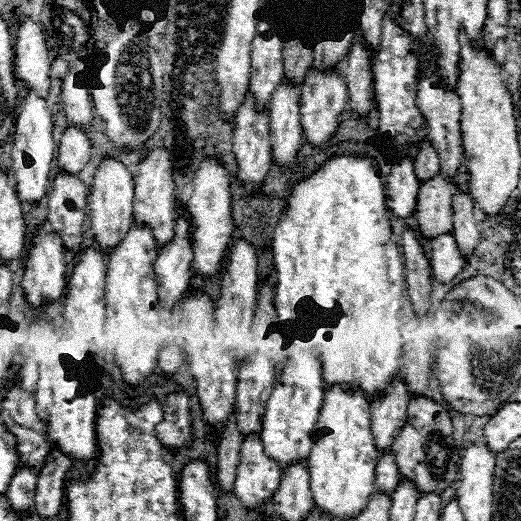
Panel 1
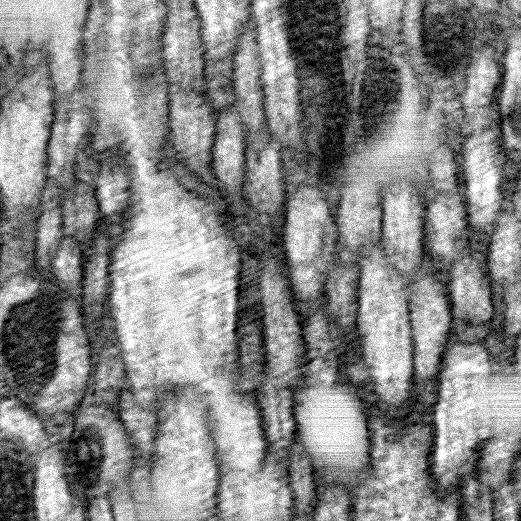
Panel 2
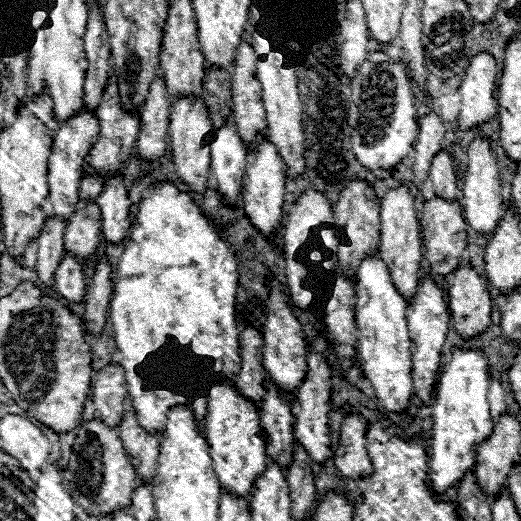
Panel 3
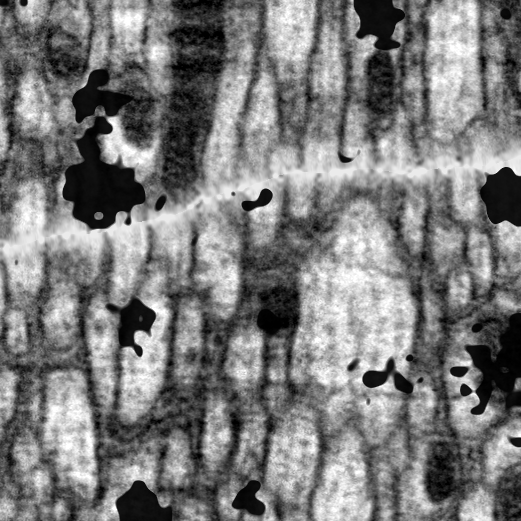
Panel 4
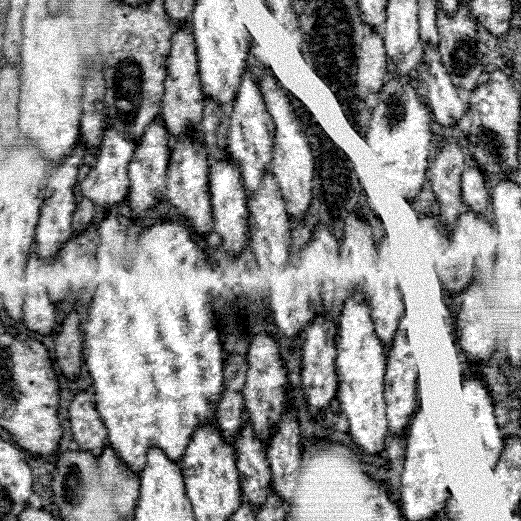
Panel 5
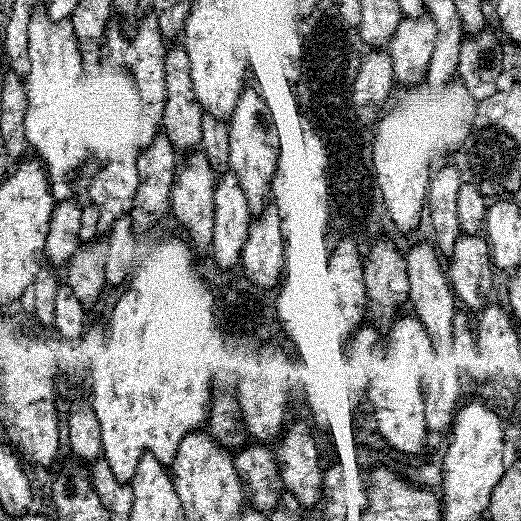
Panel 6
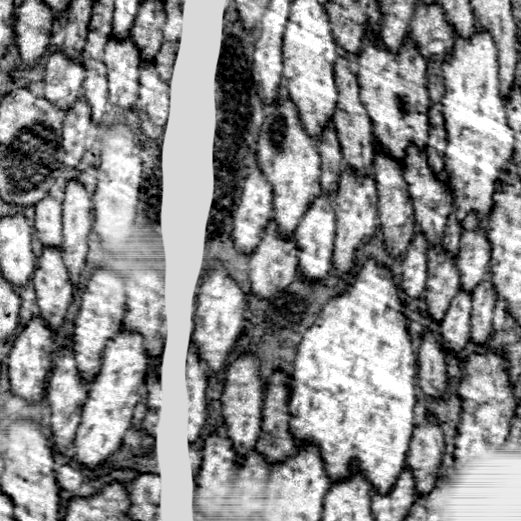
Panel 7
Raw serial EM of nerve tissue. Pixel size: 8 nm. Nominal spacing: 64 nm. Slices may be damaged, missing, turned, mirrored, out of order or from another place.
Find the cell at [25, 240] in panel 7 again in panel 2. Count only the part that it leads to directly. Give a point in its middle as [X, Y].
[482, 170]

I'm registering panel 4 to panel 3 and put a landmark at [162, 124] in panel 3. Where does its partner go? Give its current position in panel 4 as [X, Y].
[349, 126]

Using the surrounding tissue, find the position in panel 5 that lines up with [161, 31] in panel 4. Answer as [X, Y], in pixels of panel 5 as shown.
[372, 23]

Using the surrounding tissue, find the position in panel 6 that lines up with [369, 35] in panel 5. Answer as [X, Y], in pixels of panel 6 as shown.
[372, 40]

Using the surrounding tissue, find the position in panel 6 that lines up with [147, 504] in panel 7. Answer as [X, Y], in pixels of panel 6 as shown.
[342, 505]

